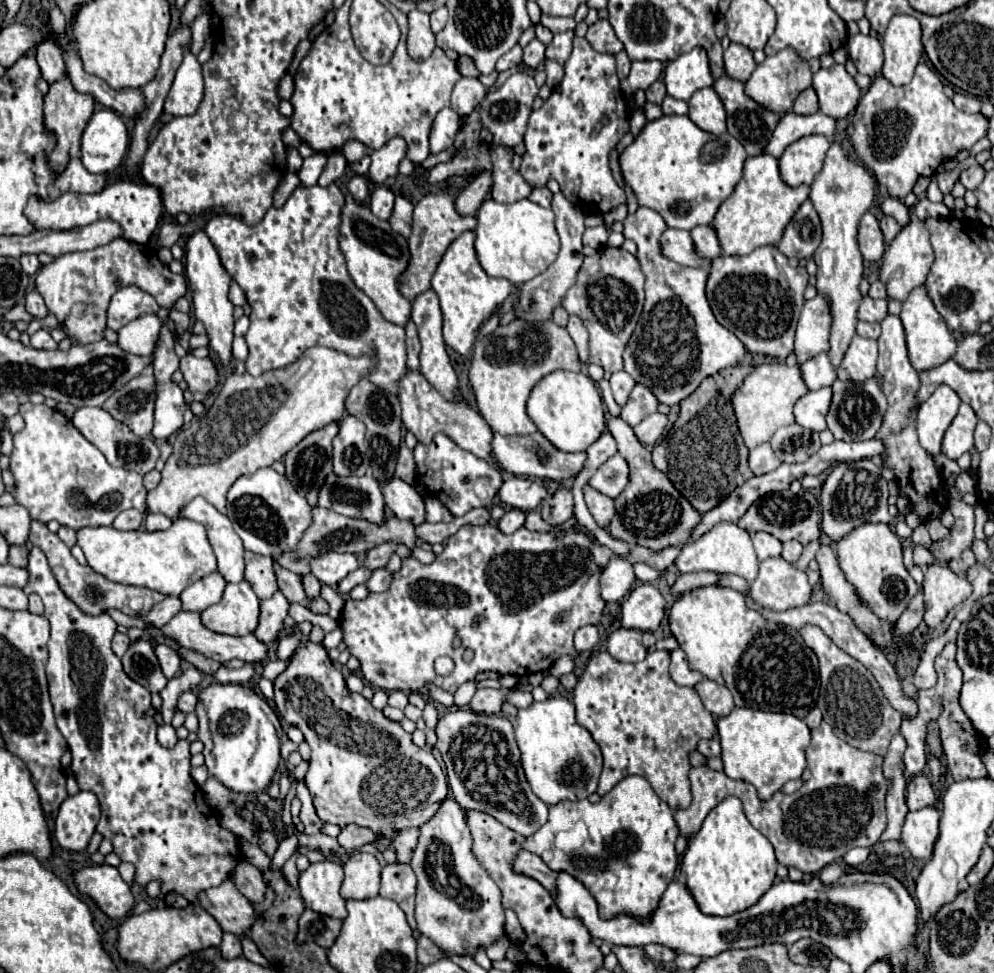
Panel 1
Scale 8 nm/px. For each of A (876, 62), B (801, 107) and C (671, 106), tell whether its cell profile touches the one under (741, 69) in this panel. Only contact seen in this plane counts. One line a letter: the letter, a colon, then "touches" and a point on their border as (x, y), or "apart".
A: apart
B: apart
C: apart

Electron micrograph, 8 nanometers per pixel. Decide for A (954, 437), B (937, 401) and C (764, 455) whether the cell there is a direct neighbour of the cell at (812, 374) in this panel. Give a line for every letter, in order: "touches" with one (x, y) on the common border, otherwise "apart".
A: apart
B: apart
C: apart

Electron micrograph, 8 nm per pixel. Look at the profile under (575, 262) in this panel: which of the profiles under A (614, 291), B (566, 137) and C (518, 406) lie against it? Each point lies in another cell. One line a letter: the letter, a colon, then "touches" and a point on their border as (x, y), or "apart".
A: touches (574, 281)
B: touches (572, 203)
C: touches (533, 320)

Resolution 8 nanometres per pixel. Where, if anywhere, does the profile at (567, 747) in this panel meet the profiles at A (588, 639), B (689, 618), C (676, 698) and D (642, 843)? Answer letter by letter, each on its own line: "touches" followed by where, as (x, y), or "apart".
A: apart
B: apart
C: touches (592, 739)
D: touches (569, 800)

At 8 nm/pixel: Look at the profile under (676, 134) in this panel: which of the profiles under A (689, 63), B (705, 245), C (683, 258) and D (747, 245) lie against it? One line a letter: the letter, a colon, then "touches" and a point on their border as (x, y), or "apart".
A: apart
B: touches (700, 224)
C: touches (679, 228)
D: touches (732, 192)

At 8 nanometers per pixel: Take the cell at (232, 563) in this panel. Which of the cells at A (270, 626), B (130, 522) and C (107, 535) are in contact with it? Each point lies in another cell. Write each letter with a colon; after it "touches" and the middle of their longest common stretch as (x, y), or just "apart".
A: apart
B: apart
C: touches (207, 538)

